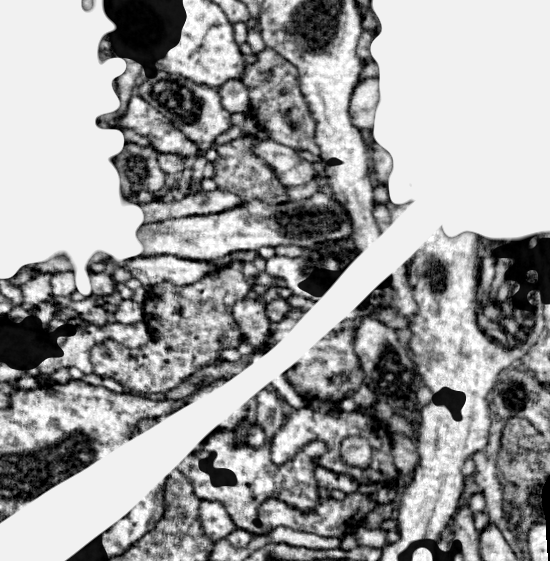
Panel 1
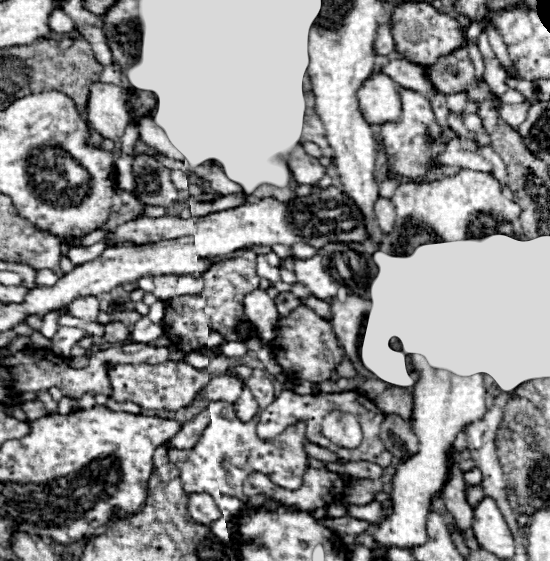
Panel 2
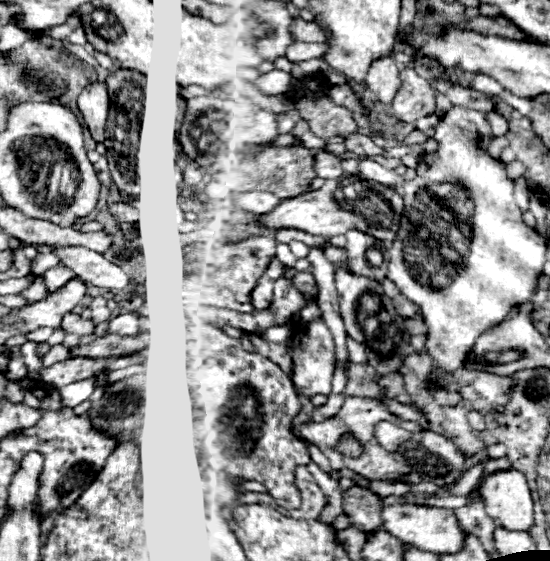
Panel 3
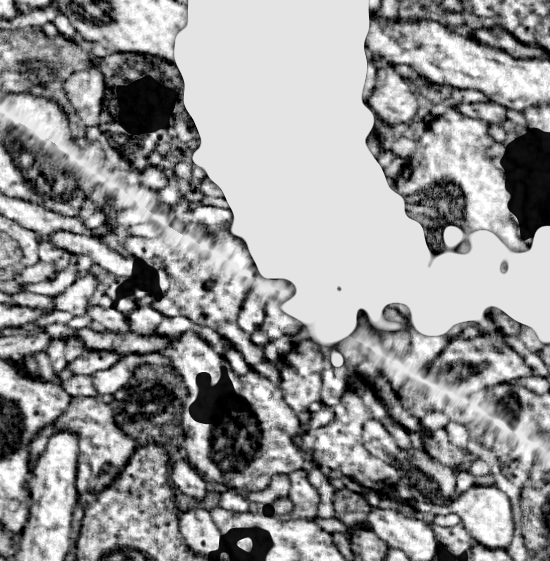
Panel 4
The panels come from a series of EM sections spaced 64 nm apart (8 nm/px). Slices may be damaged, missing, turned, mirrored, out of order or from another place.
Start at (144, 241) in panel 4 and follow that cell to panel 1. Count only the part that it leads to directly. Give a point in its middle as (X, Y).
(190, 325)

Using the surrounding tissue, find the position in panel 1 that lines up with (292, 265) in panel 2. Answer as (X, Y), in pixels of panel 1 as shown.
(282, 268)

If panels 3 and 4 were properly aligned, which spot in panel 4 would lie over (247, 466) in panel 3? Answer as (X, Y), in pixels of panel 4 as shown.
(240, 478)

